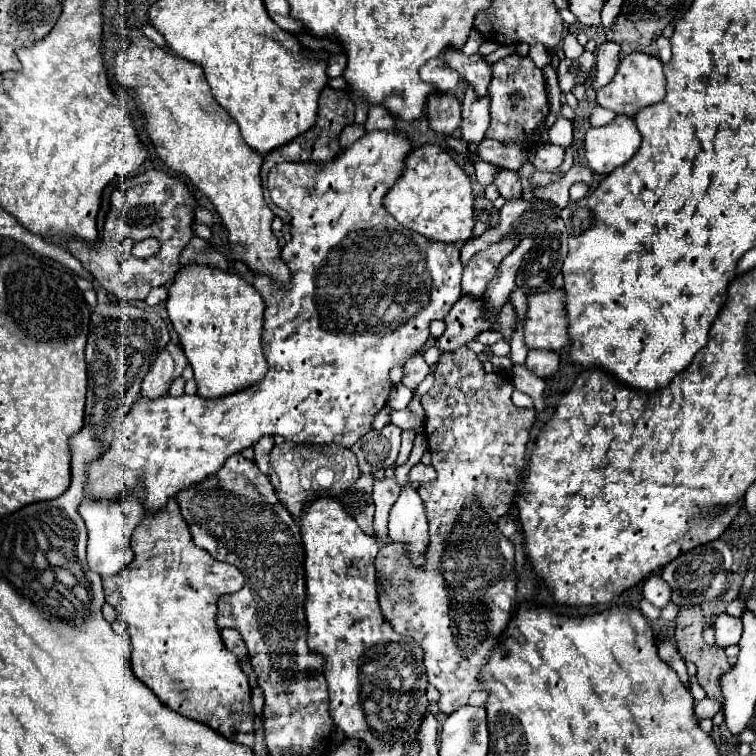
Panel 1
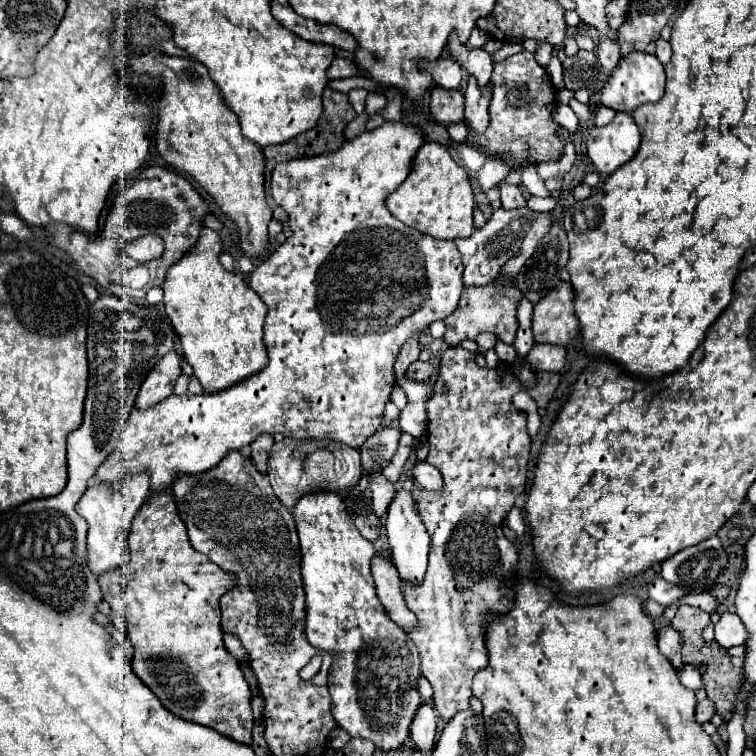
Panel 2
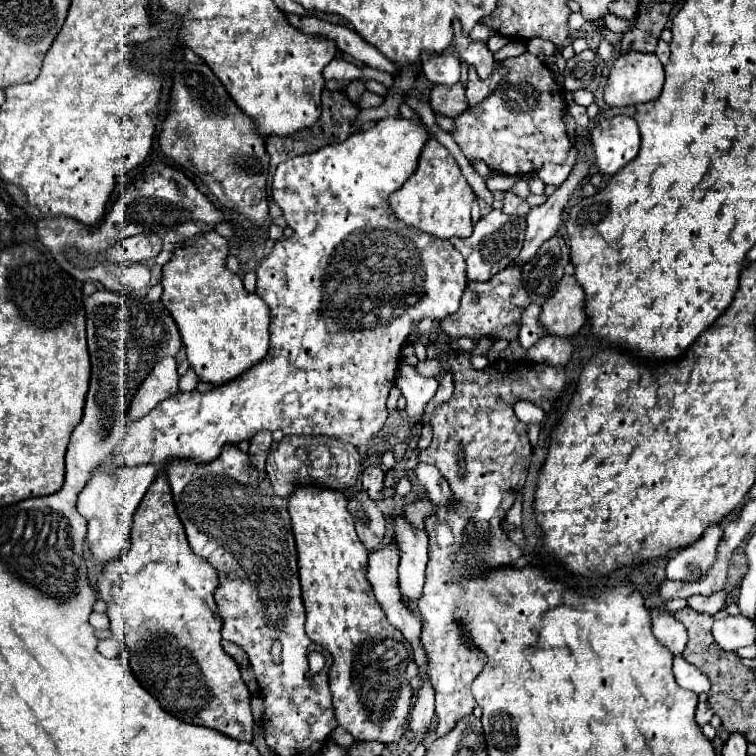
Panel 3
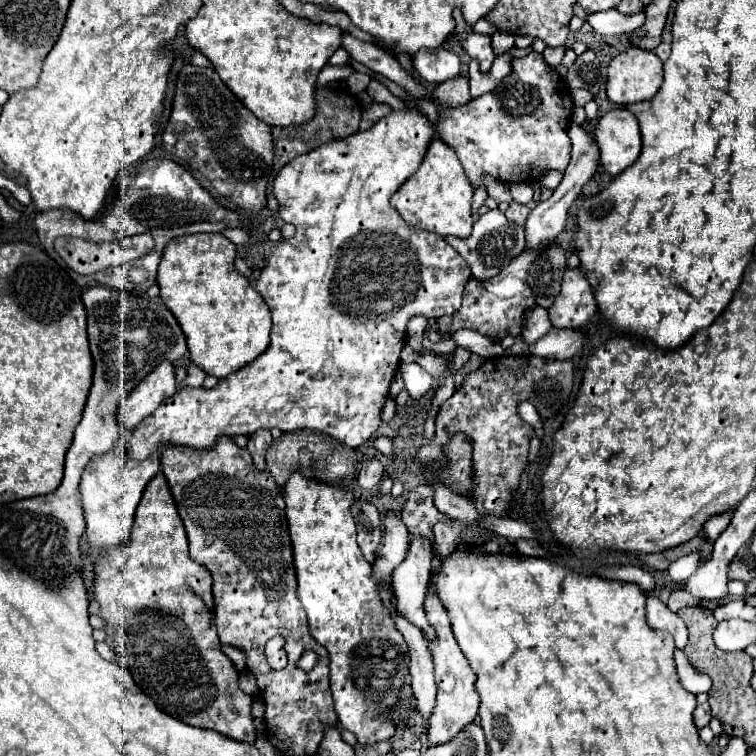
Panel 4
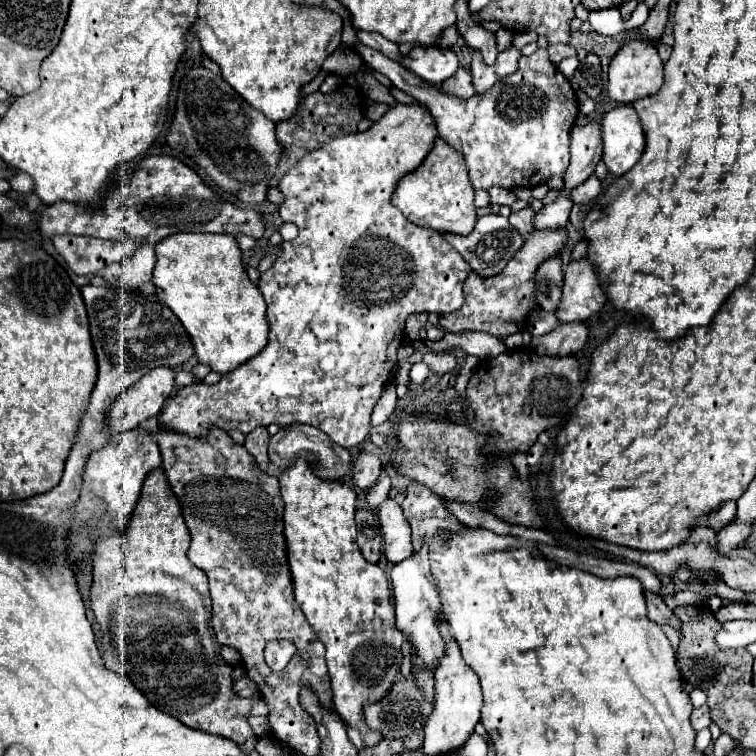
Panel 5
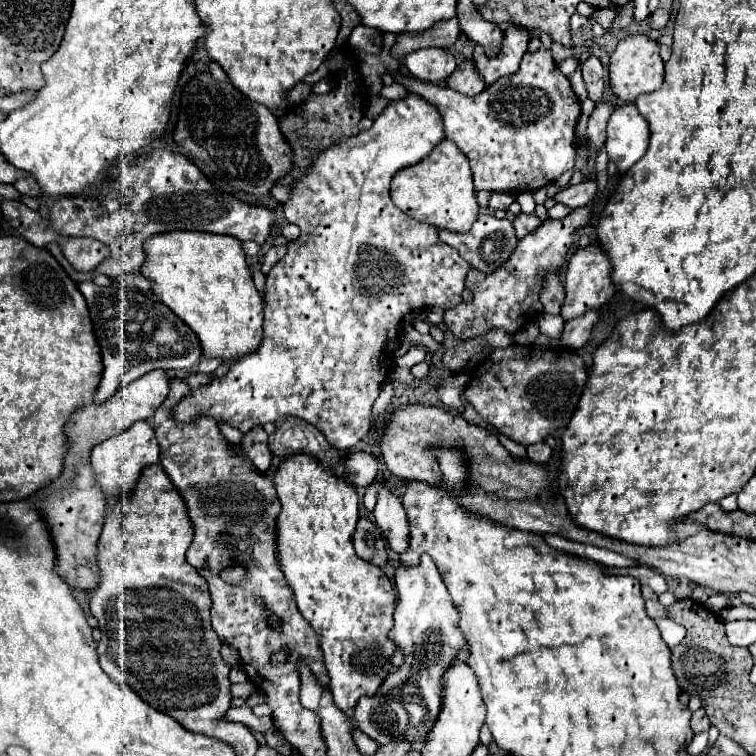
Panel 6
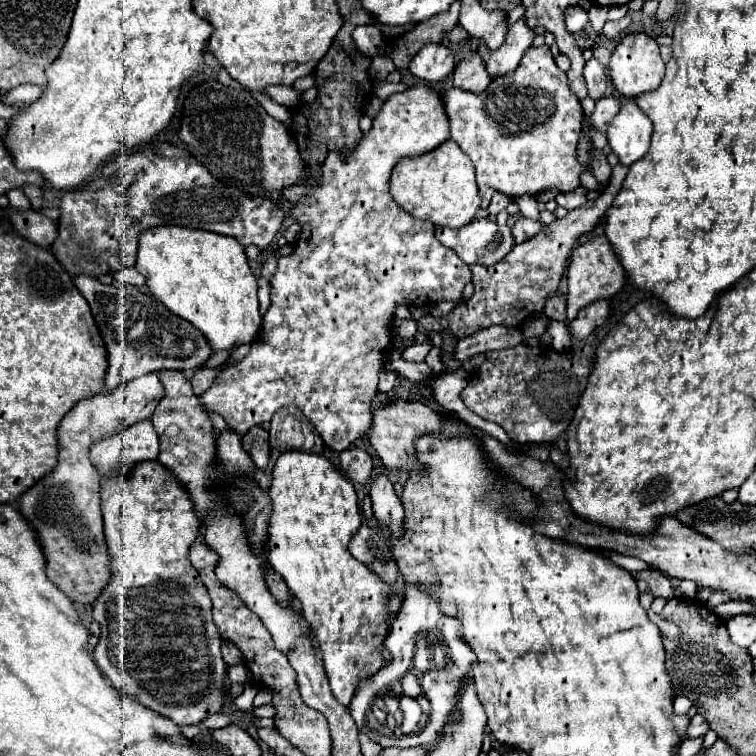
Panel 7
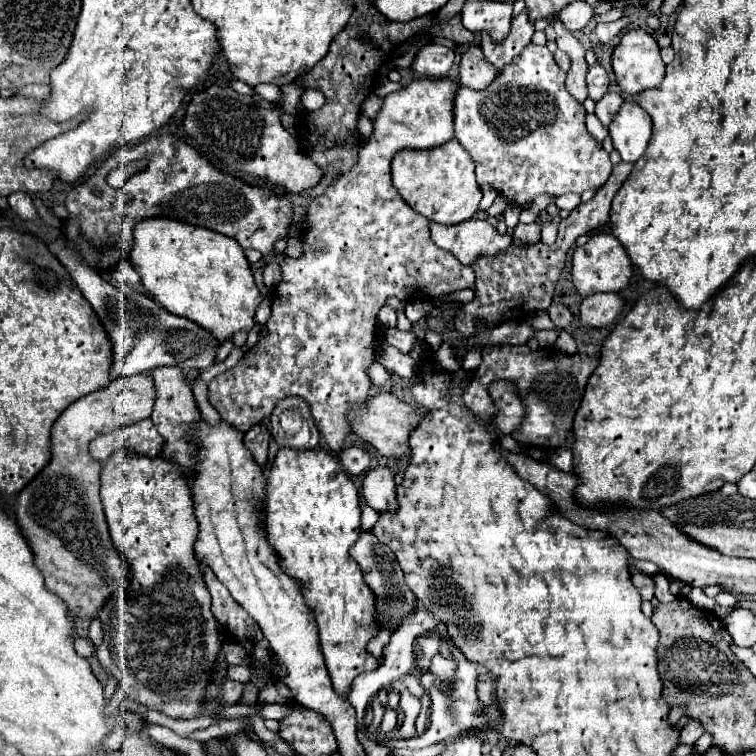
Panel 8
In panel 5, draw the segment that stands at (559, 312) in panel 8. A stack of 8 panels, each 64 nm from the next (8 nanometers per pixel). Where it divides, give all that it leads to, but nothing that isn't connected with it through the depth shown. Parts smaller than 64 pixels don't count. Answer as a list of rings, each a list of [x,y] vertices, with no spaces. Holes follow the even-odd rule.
[[[560,258],[546,260],[538,268],[534,282],[536,282],[536,298],[538,298],[540,308],[554,312],[554,308],[558,308],[560,296],[562,296],[562,260]]]

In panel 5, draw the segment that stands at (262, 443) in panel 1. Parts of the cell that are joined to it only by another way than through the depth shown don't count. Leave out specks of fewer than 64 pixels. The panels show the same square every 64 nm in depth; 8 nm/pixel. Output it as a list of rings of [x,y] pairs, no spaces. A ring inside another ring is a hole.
[[[256,428],[250,434],[246,434],[244,448],[254,456],[260,470],[268,470],[268,464],[270,464],[270,460],[268,460],[268,440],[270,440],[270,434],[268,434],[266,428]]]

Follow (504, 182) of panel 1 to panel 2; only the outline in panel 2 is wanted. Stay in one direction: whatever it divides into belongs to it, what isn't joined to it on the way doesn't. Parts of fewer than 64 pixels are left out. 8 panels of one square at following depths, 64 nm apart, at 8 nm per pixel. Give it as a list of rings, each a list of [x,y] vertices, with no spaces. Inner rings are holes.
[[[504,184],[500,188],[500,200],[502,200],[502,208],[524,208],[526,206],[526,198],[522,196],[522,190],[520,186],[510,186],[510,184]]]

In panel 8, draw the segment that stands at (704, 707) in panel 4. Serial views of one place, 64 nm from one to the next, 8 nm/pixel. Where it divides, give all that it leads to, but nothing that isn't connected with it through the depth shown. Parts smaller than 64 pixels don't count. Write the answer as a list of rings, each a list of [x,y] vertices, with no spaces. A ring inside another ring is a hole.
[[[690,720],[680,732],[680,744],[694,744],[704,732],[704,728],[700,728],[700,726],[702,724],[698,724],[696,720]]]

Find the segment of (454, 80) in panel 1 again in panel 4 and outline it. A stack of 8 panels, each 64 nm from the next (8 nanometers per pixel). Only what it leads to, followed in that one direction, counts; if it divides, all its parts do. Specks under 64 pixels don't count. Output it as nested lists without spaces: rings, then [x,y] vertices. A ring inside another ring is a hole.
[[[446,48],[418,50],[416,56],[412,56],[412,66],[430,84],[442,84],[460,72],[458,56]]]

